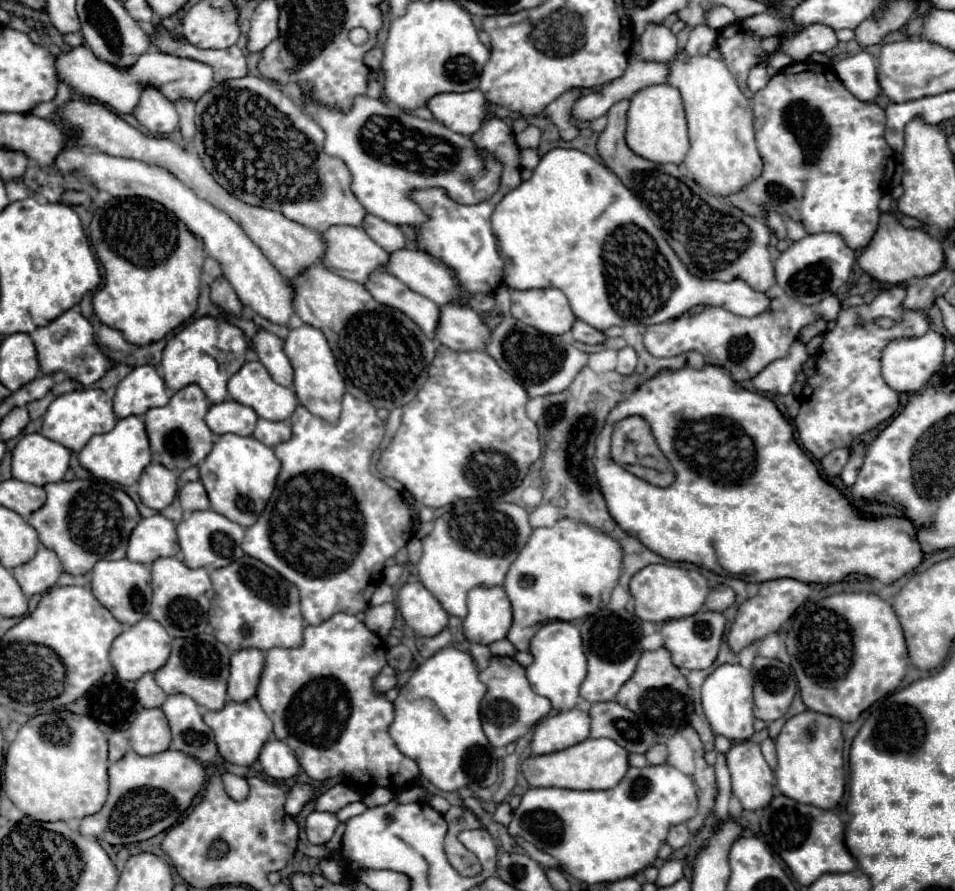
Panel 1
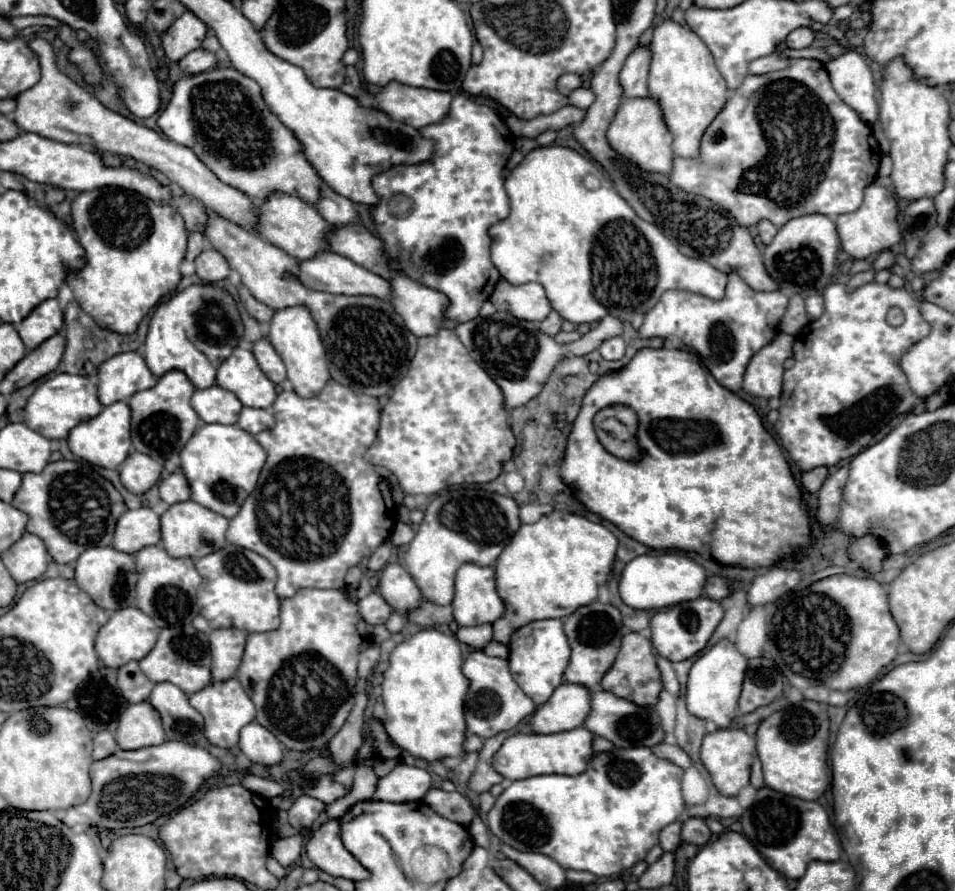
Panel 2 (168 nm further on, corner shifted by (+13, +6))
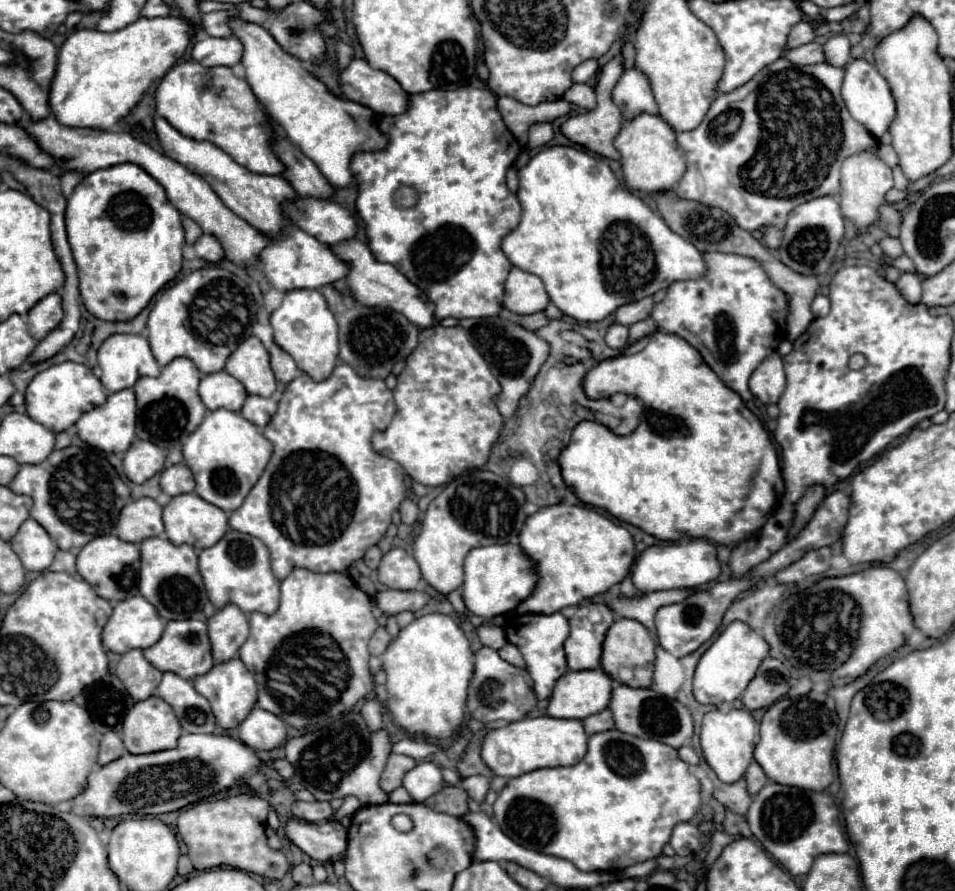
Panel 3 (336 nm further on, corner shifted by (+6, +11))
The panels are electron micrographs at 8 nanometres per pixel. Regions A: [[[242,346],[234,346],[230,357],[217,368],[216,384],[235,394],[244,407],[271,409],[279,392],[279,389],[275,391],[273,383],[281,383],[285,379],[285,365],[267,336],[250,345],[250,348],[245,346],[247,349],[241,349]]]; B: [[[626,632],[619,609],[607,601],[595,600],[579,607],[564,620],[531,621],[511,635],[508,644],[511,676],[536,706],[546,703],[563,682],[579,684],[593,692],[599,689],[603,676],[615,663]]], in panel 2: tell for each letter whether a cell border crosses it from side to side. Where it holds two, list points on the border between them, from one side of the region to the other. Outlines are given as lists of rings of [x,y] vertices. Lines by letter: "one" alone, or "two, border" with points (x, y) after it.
A: two, border (250, 347), (260, 370), (272, 383)
B: two, border (563, 620), (563, 629), (570, 646), (570, 654), (563, 674), (564, 681)

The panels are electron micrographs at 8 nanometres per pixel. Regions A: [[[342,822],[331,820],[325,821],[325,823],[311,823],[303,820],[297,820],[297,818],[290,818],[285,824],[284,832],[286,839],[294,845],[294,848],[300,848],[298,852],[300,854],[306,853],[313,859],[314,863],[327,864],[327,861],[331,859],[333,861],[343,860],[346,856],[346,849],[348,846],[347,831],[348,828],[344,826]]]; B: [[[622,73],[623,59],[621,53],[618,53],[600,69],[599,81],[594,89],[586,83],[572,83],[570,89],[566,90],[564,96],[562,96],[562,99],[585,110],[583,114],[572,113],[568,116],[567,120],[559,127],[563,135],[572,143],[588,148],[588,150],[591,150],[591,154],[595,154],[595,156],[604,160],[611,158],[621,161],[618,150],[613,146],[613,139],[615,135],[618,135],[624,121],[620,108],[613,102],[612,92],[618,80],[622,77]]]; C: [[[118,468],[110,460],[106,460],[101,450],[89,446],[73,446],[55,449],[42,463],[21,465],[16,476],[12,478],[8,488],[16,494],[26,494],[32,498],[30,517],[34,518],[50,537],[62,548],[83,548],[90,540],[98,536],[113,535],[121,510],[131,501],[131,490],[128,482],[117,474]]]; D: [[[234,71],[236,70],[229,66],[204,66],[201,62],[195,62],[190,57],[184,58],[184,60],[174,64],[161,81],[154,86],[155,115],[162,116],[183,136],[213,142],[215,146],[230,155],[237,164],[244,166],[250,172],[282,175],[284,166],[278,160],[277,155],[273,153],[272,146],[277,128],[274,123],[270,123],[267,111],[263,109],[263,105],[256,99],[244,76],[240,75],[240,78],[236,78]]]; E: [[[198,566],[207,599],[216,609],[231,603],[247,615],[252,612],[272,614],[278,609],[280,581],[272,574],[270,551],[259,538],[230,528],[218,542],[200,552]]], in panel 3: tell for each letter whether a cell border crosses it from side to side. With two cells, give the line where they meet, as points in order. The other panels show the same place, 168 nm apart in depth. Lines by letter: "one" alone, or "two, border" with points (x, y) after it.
A: one
B: two, border (594, 88), (596, 104), (591, 110), (585, 111)
C: one
D: one
E: one

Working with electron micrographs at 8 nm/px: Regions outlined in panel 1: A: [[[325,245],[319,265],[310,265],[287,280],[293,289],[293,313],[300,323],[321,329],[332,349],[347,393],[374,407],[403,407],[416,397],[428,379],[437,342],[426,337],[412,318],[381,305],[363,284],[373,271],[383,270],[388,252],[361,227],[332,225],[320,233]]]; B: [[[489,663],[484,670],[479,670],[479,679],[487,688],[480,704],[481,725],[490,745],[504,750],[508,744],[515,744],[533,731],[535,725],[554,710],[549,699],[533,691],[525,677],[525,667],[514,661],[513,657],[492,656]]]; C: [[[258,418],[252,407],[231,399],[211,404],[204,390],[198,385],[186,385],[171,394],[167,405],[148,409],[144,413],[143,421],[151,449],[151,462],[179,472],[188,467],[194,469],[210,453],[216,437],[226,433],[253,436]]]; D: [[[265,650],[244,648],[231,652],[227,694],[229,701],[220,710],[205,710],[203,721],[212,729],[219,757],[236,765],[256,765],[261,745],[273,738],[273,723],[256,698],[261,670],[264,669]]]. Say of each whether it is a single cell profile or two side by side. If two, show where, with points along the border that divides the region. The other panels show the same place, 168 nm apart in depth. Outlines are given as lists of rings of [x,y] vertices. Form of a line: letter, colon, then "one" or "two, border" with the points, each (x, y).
A: two, border (319, 265), (321, 264), (337, 275), (362, 284)
B: one
C: two, border (211, 404), (203, 420), (216, 436)
D: two, border (255, 696), (242, 701), (229, 700)

